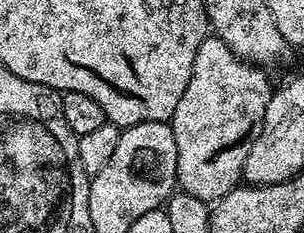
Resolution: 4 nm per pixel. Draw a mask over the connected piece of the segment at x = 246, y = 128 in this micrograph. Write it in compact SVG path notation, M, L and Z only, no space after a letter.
M207 37L201 48L197 48L197 60L193 60L193 76L189 80L189 88L185 88L181 100L177 100L177 108L170 120L173 136L177 140L177 186L182 193L214 204L240 185L245 156L249 156L249 148L261 132L265 108L273 93L273 86L267 83L263 74L266 73L260 67L244 58L238 58L217 37Z

